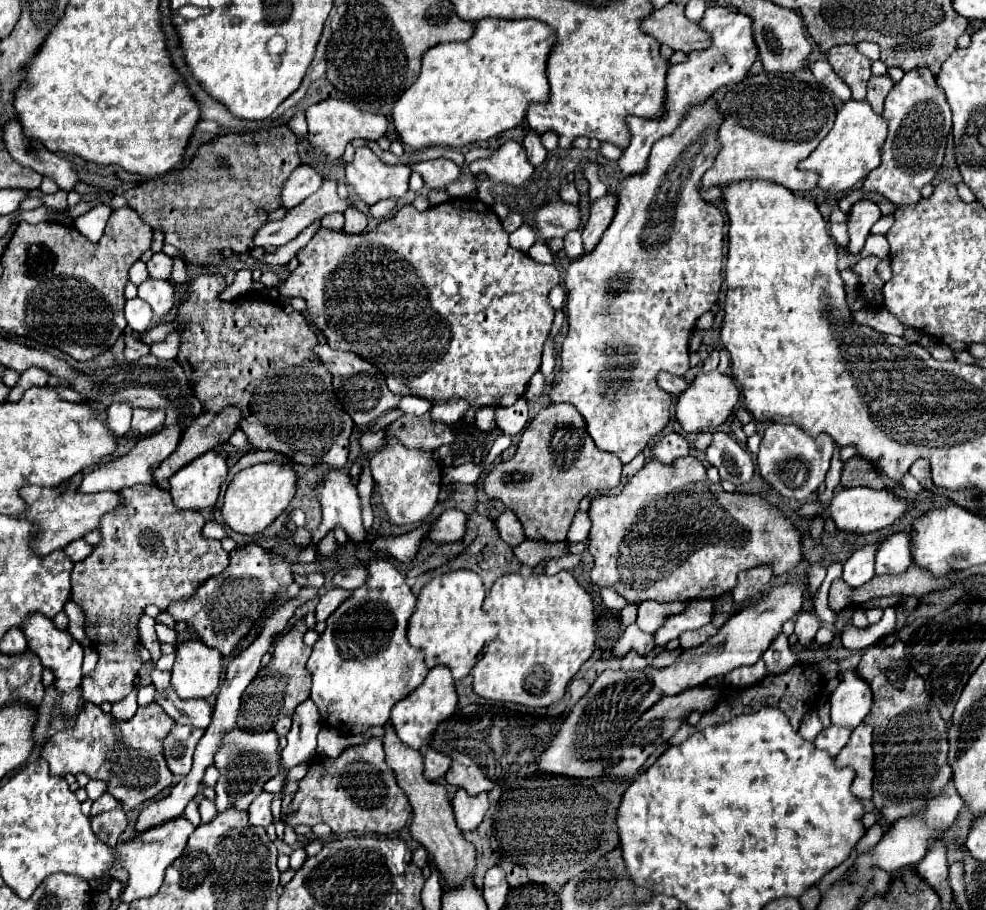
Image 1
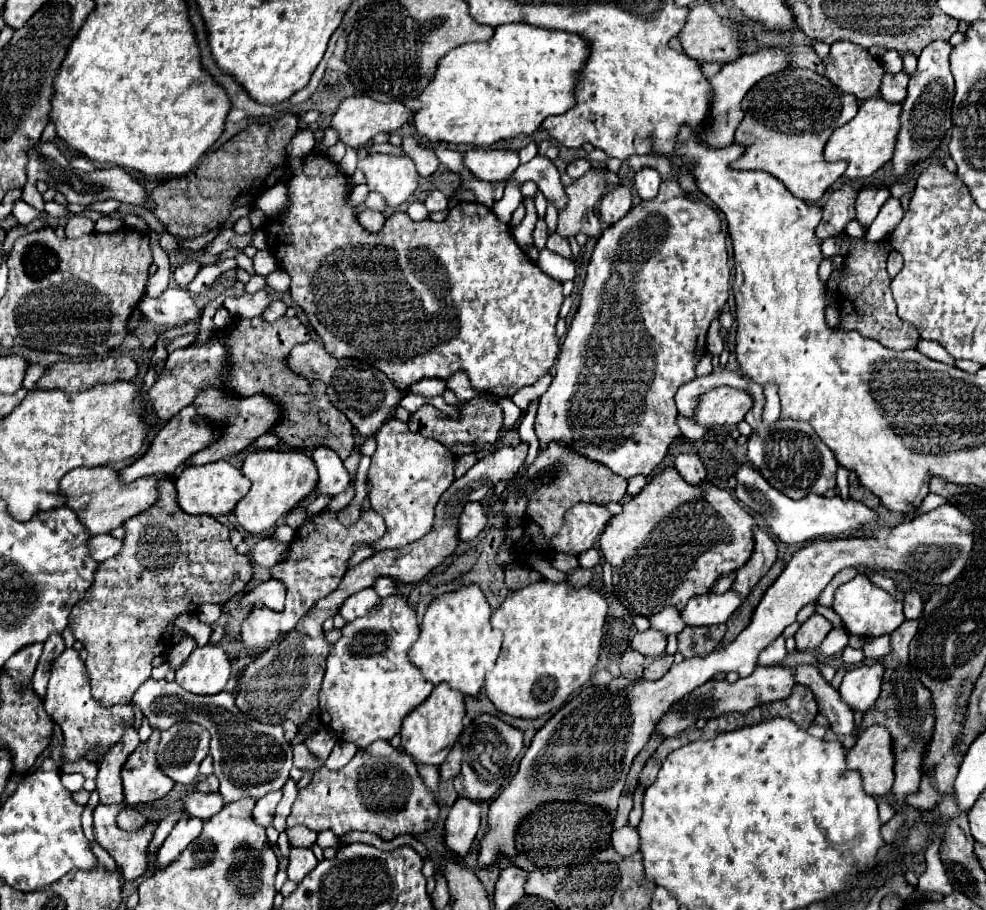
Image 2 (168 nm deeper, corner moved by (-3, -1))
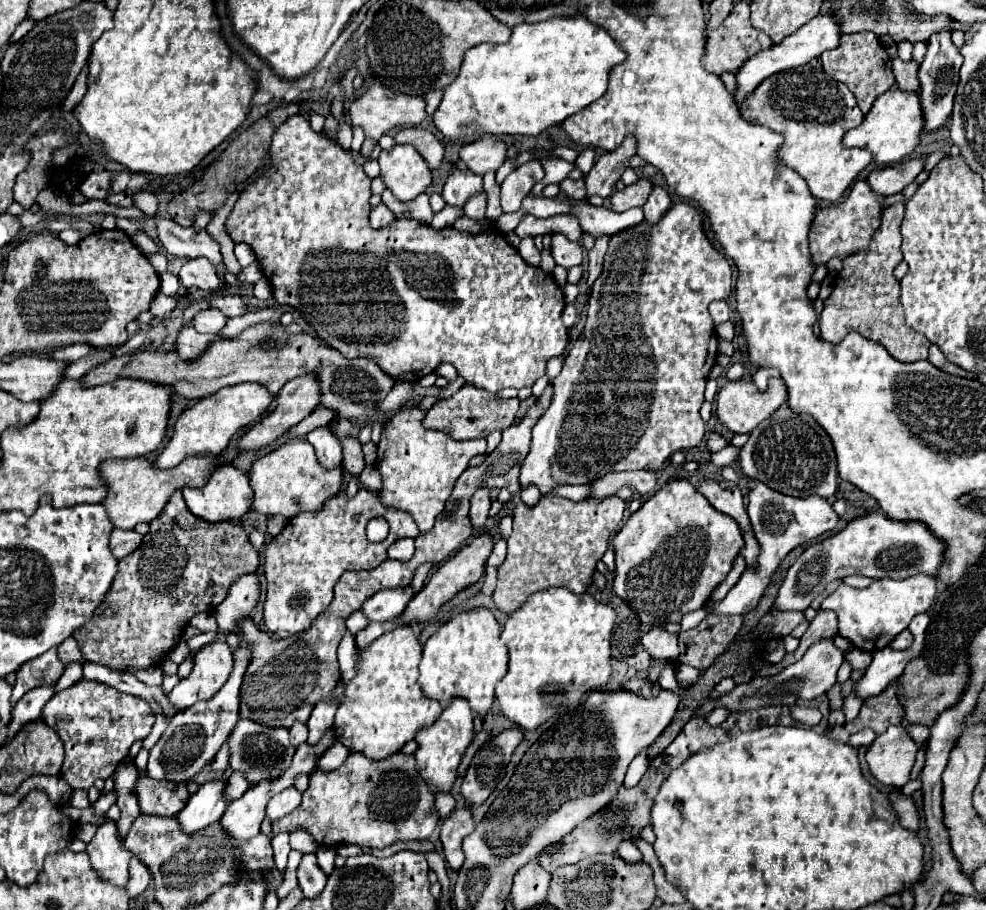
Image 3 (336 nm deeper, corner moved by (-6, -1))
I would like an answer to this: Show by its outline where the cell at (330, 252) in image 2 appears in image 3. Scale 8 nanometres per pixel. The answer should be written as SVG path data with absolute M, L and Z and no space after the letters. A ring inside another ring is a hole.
M292 116L286 120L274 134L272 144L270 144L270 172L264 174L260 180L254 184L248 184L244 192L240 194L238 202L234 204L226 228L232 236L234 242L246 242L252 246L254 254L258 256L258 262L262 266L262 272L270 280L276 302L278 304L290 304L300 310L300 314L306 318L306 322L318 332L318 336L334 350L338 350L342 356L348 358L372 358L376 364L394 380L398 382L416 382L432 372L440 364L452 364L458 374L468 382L474 384L476 388L482 388L486 392L498 392L502 388L524 388L532 386L538 378L546 374L546 362L554 356L560 356L568 344L568 332L562 324L562 310L564 310L564 294L560 286L556 284L554 276L544 272L542 268L528 266L518 250L506 242L504 234L490 226L476 236L470 232L460 232L452 226L436 230L430 224L422 224L414 218L398 218L392 224L388 224L382 230L370 228L368 214L370 214L370 178L364 174L360 166L354 164L350 154L342 150L336 142L324 138L322 134L316 134L310 130L310 124L302 116Z

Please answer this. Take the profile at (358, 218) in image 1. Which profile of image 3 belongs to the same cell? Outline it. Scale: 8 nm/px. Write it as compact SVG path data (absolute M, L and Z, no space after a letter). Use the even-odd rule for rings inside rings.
M378 204L376 208L372 208L372 212L370 212L370 226L372 228L384 228L384 226L388 226L390 222L394 222L396 220L396 216L384 206L384 204Z

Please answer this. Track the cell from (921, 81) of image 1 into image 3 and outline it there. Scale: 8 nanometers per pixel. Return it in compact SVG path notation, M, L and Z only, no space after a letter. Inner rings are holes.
M950 30L936 32L928 40L928 50L926 50L924 62L920 64L920 70L918 70L918 82L920 82L918 100L920 100L920 106L922 106L922 114L924 114L924 132L938 130L950 118L952 102L954 102L956 86L958 86L958 70L960 70L960 66L962 66L962 56L960 56L958 48L950 40Z

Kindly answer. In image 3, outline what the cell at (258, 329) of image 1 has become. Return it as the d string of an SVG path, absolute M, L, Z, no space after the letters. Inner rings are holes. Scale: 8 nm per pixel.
M336 436L336 438L342 444L344 470L348 470L350 474L360 474L364 470L364 454L362 454L360 442L352 436Z

